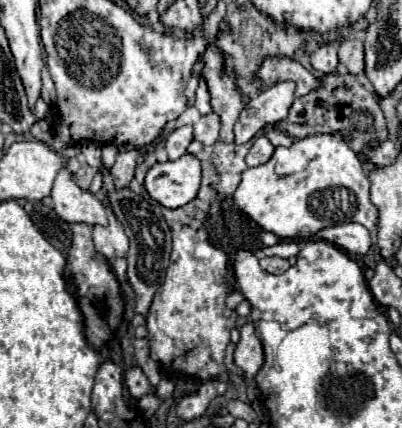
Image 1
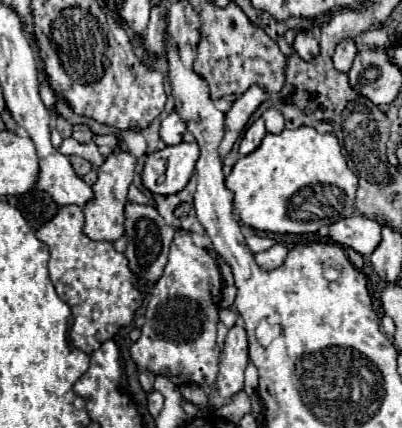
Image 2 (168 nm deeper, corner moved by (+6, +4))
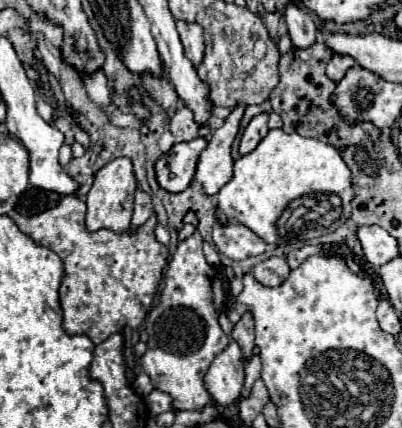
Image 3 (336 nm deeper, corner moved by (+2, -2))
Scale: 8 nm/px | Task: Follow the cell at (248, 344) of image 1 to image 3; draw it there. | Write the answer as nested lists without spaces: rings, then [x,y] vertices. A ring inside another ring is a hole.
[[[230,342],[212,362],[204,376],[204,386],[218,406],[234,404],[244,386],[244,364],[240,346]]]

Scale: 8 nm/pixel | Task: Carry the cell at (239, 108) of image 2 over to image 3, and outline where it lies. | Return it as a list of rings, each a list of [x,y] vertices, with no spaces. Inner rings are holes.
[[[238,106],[230,112],[224,124],[214,130],[208,146],[202,150],[196,166],[194,180],[200,182],[202,192],[206,196],[218,194],[218,190],[232,178],[232,156],[230,146],[236,138],[240,118],[244,114],[244,106]]]

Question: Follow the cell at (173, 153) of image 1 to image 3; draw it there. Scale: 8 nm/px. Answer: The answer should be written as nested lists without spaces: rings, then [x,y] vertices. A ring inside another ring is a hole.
[[[182,106],[176,110],[176,114],[170,120],[170,132],[174,134],[176,142],[188,142],[198,136],[198,124],[194,122],[194,114],[190,108]]]

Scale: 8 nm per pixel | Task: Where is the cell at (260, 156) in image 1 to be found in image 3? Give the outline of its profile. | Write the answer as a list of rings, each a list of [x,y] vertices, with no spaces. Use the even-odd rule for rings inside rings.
[[[258,114],[250,120],[250,124],[246,126],[244,134],[242,134],[242,140],[240,140],[240,154],[248,154],[252,152],[260,140],[268,134],[268,114]]]

